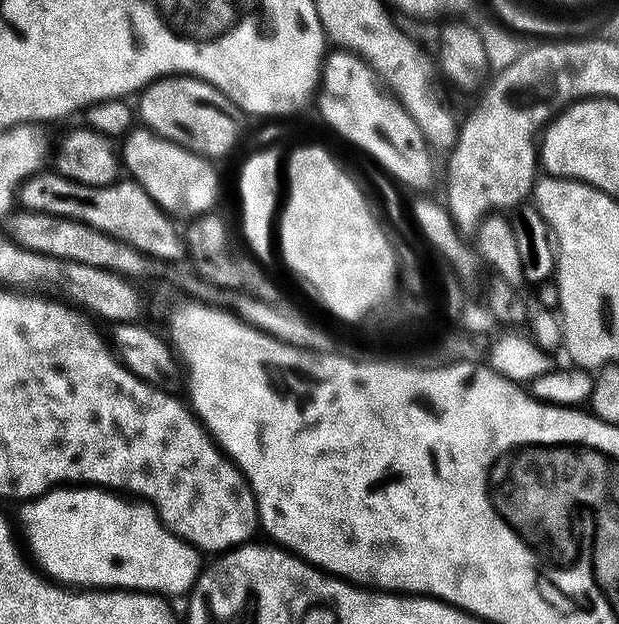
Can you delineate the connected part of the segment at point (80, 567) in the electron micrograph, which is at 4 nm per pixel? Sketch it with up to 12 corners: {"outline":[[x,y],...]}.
{"outline":[[58,486],[20,505],[61,586],[184,597],[202,553],[148,503]]}

